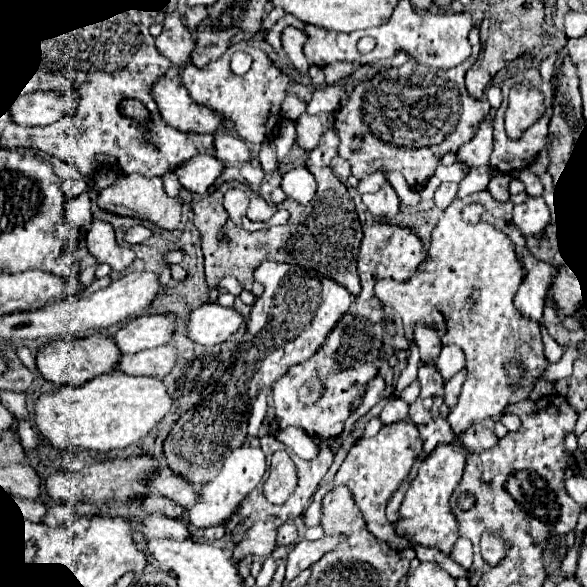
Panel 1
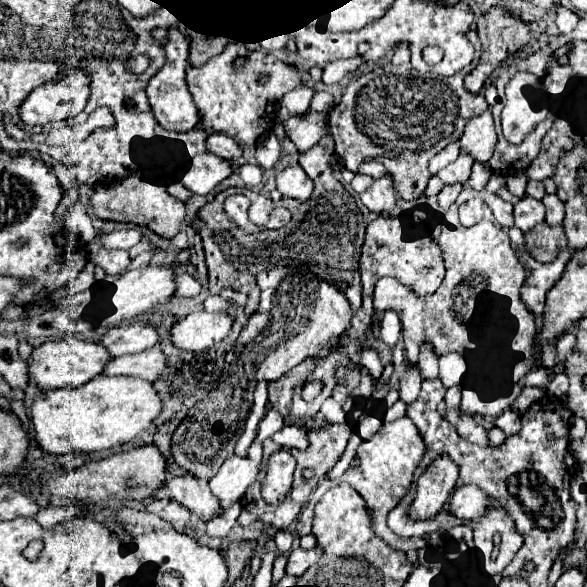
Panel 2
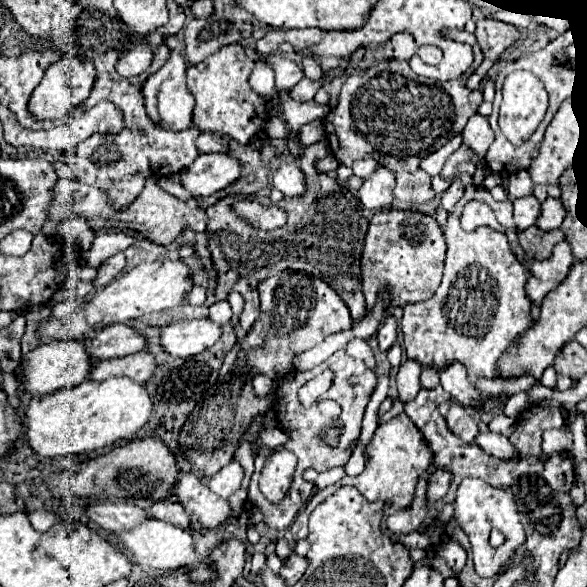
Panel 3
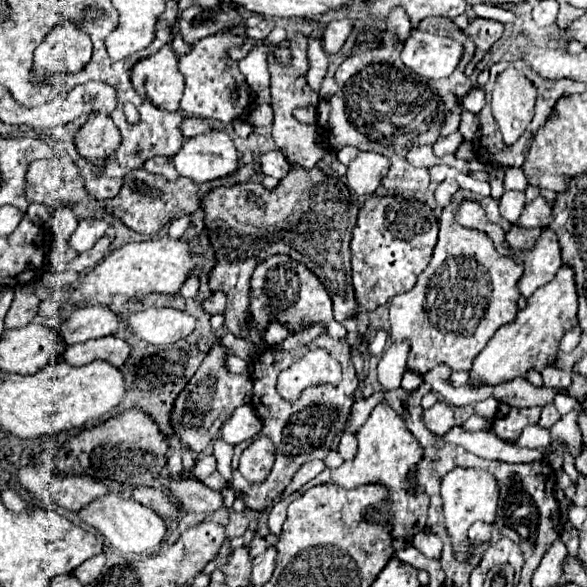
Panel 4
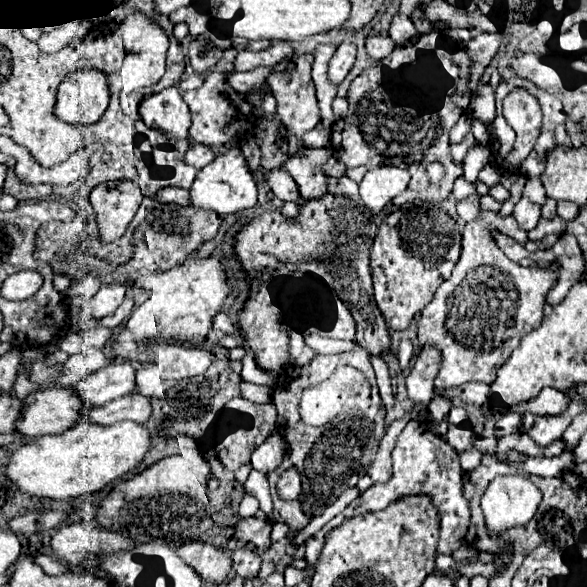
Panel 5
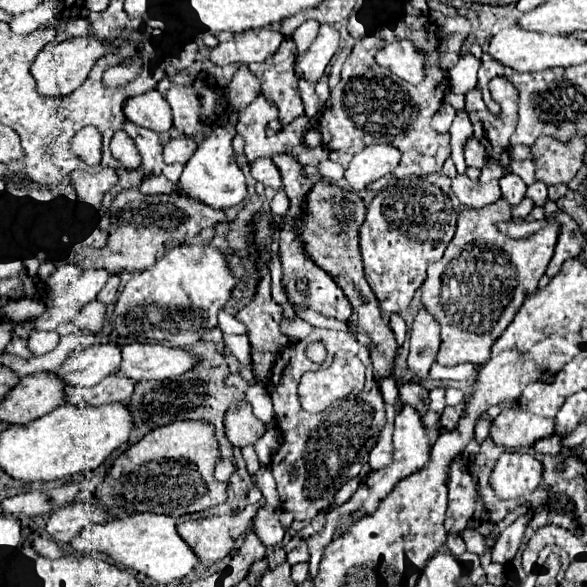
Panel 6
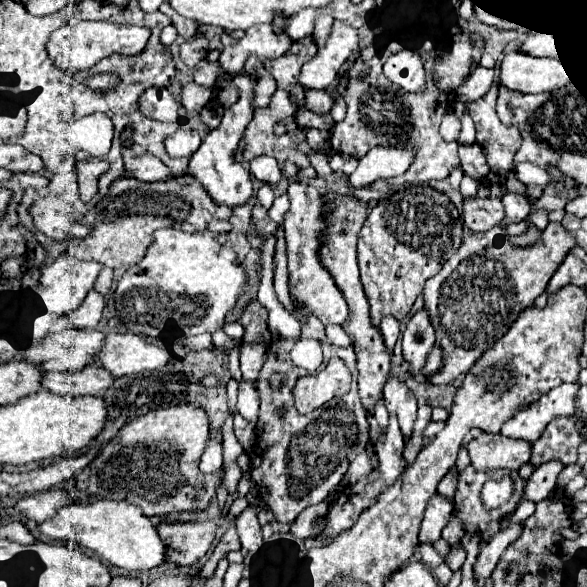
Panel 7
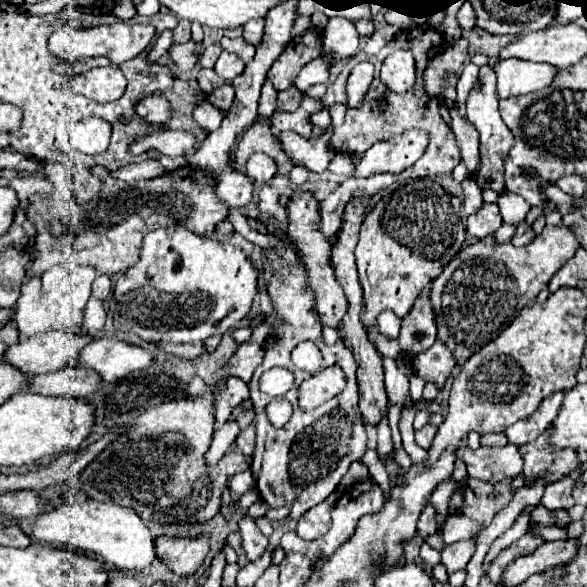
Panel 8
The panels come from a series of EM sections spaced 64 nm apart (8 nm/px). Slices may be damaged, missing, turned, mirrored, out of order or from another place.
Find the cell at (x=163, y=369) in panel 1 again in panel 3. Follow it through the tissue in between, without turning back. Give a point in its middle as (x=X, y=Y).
(x=140, y=367)

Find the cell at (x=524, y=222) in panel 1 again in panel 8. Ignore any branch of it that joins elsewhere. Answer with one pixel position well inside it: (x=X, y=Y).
(x=514, y=209)

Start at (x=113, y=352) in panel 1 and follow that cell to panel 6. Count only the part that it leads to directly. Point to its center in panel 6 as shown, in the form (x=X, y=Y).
(x=38, y=394)

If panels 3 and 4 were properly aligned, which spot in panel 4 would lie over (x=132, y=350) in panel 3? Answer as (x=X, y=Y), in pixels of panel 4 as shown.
(x=117, y=331)

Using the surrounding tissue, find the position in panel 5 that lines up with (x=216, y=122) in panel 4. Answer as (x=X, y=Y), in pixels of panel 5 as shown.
(x=229, y=150)

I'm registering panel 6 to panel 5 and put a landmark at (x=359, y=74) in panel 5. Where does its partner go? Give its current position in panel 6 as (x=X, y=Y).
(x=341, y=60)

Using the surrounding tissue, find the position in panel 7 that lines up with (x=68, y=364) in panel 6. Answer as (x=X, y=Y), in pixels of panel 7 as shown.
(x=60, y=347)

